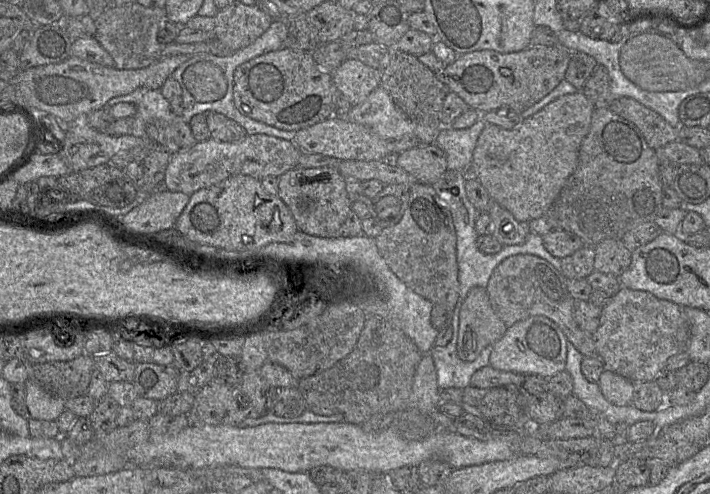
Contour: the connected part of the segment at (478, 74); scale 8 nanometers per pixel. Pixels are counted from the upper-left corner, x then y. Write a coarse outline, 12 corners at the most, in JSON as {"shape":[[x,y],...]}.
{"shape":[[479,50],[439,79],[481,114],[521,114],[564,79],[570,52]]}

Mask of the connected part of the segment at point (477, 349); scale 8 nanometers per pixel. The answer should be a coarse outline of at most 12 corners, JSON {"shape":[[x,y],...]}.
{"shape":[[473,287],[459,316],[465,362],[503,337],[486,288]]}

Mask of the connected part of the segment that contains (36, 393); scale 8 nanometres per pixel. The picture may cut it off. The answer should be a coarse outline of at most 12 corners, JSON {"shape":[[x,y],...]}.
{"shape":[[34,380],[25,382],[25,403],[34,419],[56,421],[65,400]]}

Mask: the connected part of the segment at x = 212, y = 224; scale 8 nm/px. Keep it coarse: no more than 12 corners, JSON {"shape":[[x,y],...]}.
{"shape":[[234,175],[192,195],[174,228],[228,251],[291,243],[286,204]]}

